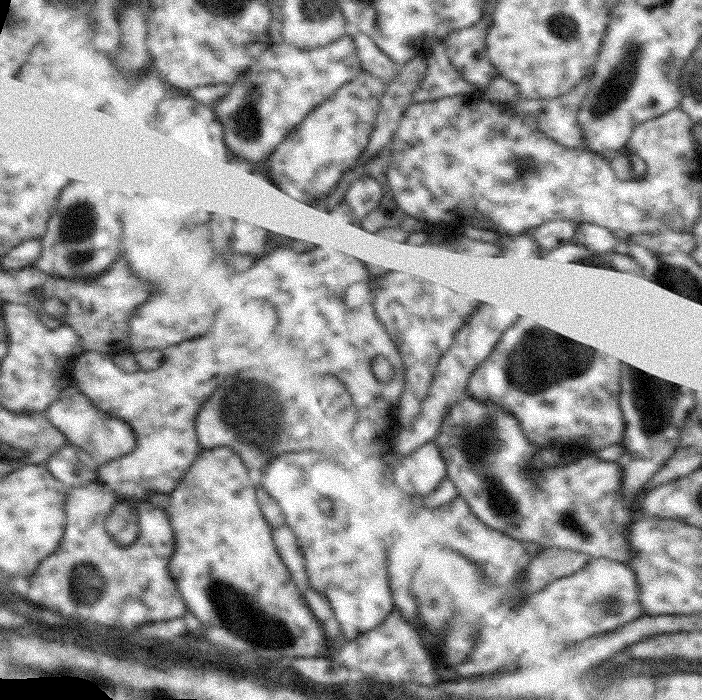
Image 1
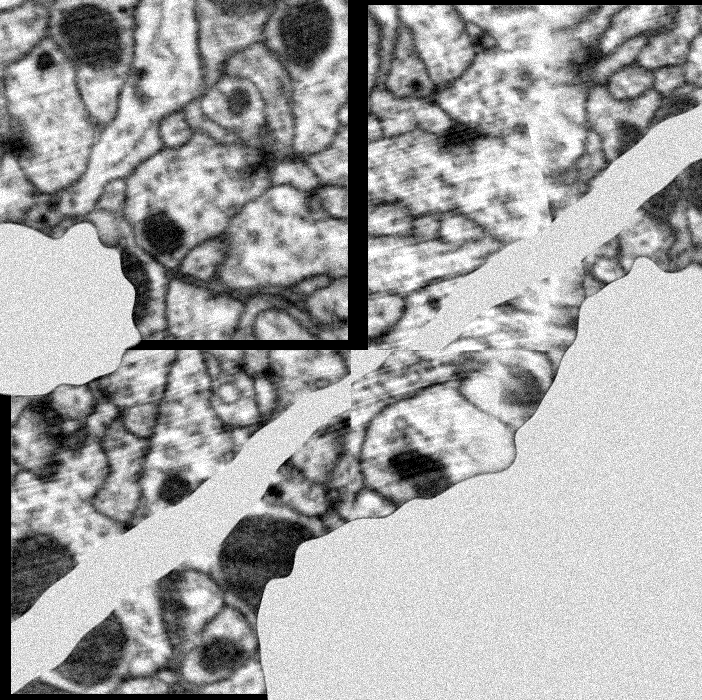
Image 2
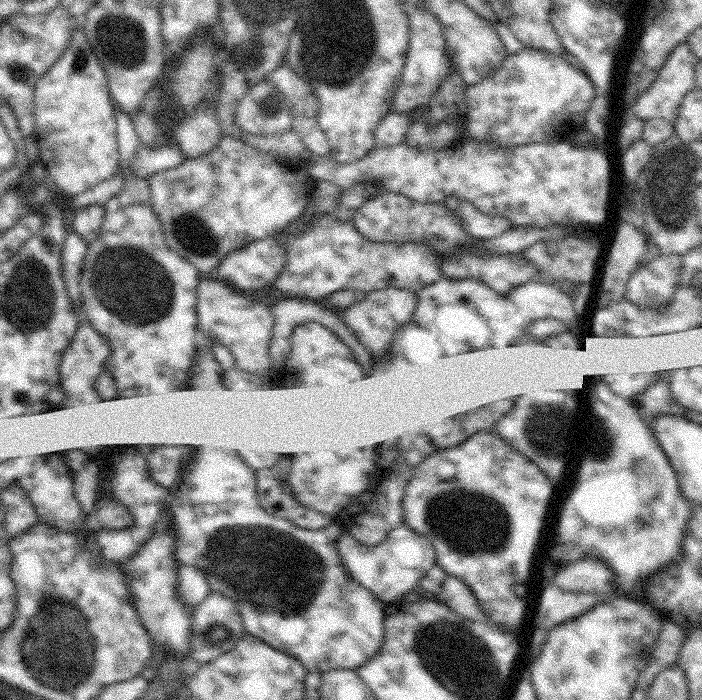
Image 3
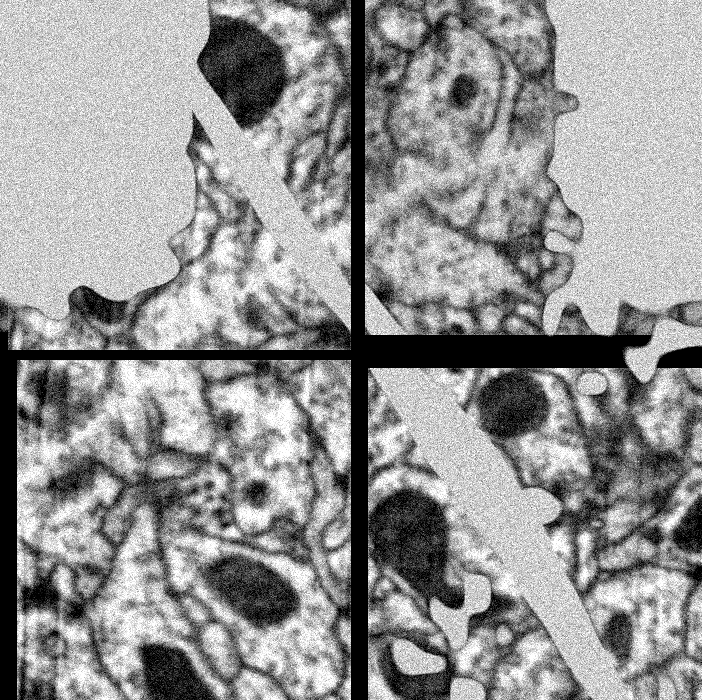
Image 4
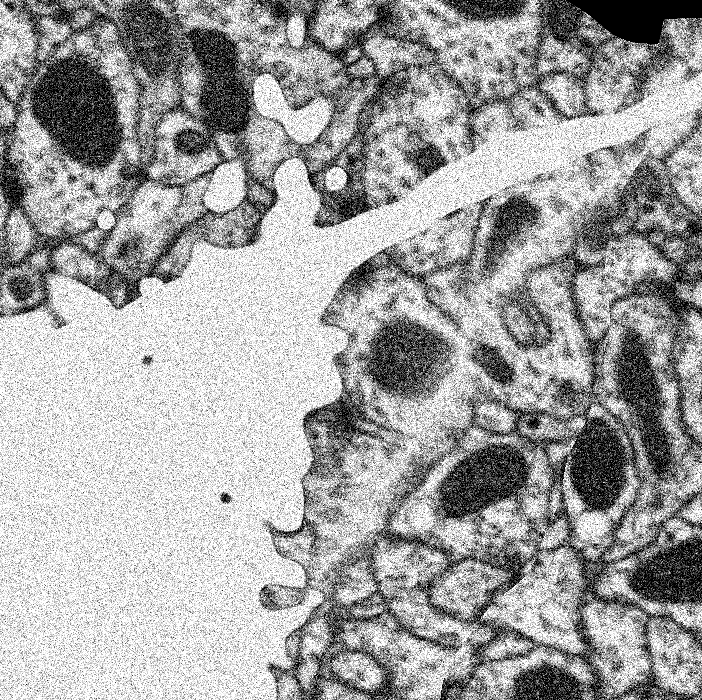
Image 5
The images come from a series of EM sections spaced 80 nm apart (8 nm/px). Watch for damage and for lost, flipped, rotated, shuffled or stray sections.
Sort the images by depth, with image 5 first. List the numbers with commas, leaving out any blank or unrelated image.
5, 1, 4, 3, 2

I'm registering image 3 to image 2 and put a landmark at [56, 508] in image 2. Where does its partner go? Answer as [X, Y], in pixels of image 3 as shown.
[67, 550]

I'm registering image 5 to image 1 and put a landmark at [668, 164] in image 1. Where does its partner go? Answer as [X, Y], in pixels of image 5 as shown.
[562, 324]

